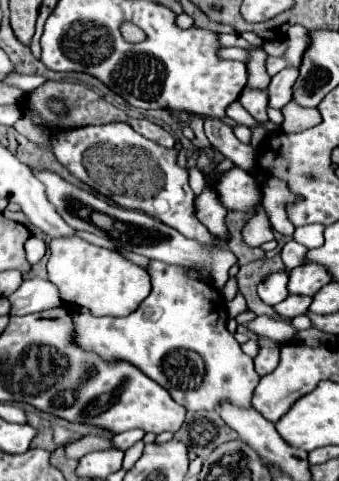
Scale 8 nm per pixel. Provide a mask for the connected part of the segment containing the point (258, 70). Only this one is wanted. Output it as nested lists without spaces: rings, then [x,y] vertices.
[[[262,48],[250,50],[250,62],[246,64],[246,68],[248,68],[248,86],[250,88],[268,88],[270,76],[266,74],[264,60],[266,60],[266,52]]]

